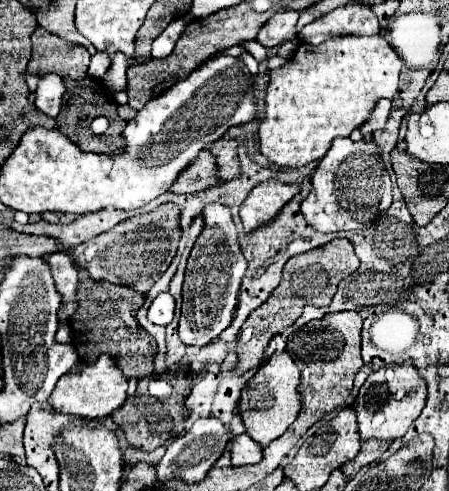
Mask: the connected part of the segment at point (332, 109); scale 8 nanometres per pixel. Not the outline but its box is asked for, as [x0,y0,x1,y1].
[258,34,402,170]

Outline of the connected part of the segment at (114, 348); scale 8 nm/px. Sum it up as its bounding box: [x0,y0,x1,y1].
[70,268,156,378]

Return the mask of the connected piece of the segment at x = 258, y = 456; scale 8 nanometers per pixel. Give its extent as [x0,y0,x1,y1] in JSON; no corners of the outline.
[228,434,262,466]

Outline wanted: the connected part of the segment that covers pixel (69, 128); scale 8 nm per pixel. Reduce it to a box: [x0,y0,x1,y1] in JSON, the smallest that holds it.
[56,76,126,154]

